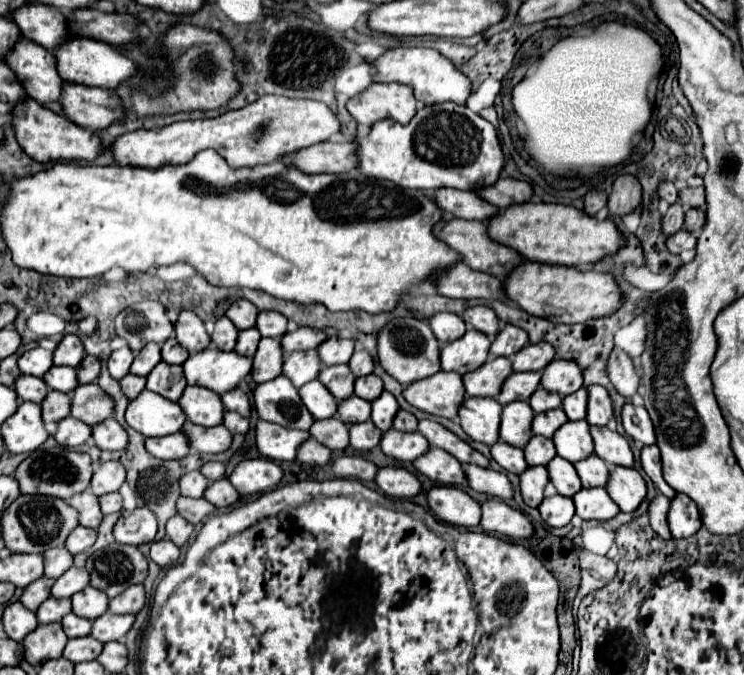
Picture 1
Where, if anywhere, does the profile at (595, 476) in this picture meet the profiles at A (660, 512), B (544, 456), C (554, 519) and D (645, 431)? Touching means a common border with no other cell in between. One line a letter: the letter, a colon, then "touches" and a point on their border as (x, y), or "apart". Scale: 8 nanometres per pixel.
A: apart
B: apart
C: apart
D: apart

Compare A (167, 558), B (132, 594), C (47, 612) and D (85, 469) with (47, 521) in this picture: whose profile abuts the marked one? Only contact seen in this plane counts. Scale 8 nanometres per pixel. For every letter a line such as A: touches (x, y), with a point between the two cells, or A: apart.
A: apart
B: apart
C: apart
D: touches (44, 494)

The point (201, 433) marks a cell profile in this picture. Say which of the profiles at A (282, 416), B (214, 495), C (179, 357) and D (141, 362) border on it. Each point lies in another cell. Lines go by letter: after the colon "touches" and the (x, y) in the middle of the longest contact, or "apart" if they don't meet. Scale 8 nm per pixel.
A: apart
B: apart
C: apart
D: apart

